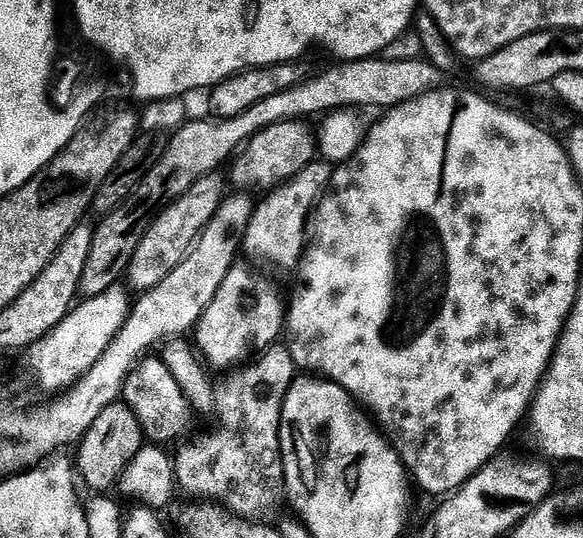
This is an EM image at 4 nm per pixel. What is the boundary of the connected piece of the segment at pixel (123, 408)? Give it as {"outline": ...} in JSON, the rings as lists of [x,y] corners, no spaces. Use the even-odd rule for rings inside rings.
{"outline":[[[116,401],[105,408],[78,443],[75,470],[78,479],[95,494],[105,494],[118,483],[130,461],[145,444],[137,416],[128,403]]]}

